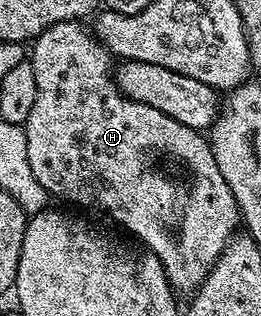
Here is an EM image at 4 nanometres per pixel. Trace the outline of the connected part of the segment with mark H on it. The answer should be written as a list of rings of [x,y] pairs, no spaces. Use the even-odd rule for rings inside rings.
[[[73,19],[61,21],[57,25],[49,25],[49,29],[41,32],[29,47],[29,62],[33,65],[33,77],[37,81],[37,97],[33,100],[33,110],[29,112],[25,124],[29,166],[33,168],[33,177],[37,177],[37,181],[41,181],[41,185],[47,190],[48,196],[52,200],[60,199],[63,203],[72,203],[73,206],[84,207],[87,211],[96,211],[99,215],[108,215],[117,226],[124,227],[131,235],[136,235],[143,242],[140,244],[146,250],[154,253],[161,261],[171,290],[180,296],[187,294],[190,296],[192,293],[198,292],[199,288],[203,286],[211,267],[218,261],[225,245],[231,240],[232,235],[240,230],[239,206],[233,197],[233,189],[229,189],[229,185],[225,185],[225,177],[221,177],[221,169],[217,169],[213,149],[204,132],[189,129],[189,125],[181,125],[181,121],[173,121],[173,117],[165,117],[165,113],[161,113],[157,109],[149,109],[149,105],[133,101],[120,93],[113,74],[111,52],[102,47],[94,34],[88,28],[86,31],[83,26],[82,22]],[[154,155],[168,155],[169,158],[176,159],[191,174],[191,180],[188,181],[187,187],[178,187],[169,176],[162,175],[157,168],[147,167],[147,162]]]

